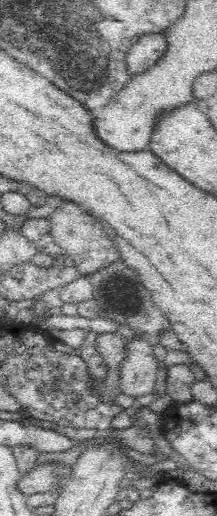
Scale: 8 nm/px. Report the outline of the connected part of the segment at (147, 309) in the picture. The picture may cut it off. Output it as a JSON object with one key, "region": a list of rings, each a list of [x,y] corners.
{"region":[[[122,258],[105,265],[94,271],[90,275],[92,286],[94,286],[94,296],[100,305],[101,315],[104,319],[109,319],[115,322],[126,323],[135,331],[143,331],[152,337],[164,329],[171,329],[170,321],[160,311],[159,307],[152,300],[150,291],[144,287],[138,275],[132,271]]]}

